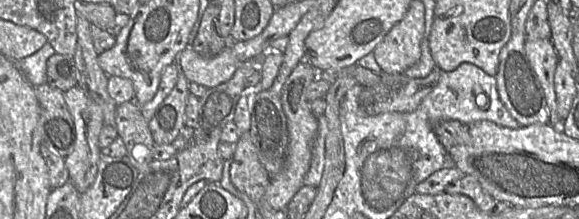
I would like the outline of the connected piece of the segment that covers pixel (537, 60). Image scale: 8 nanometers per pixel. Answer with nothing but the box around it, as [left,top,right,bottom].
[525,39,561,126]

